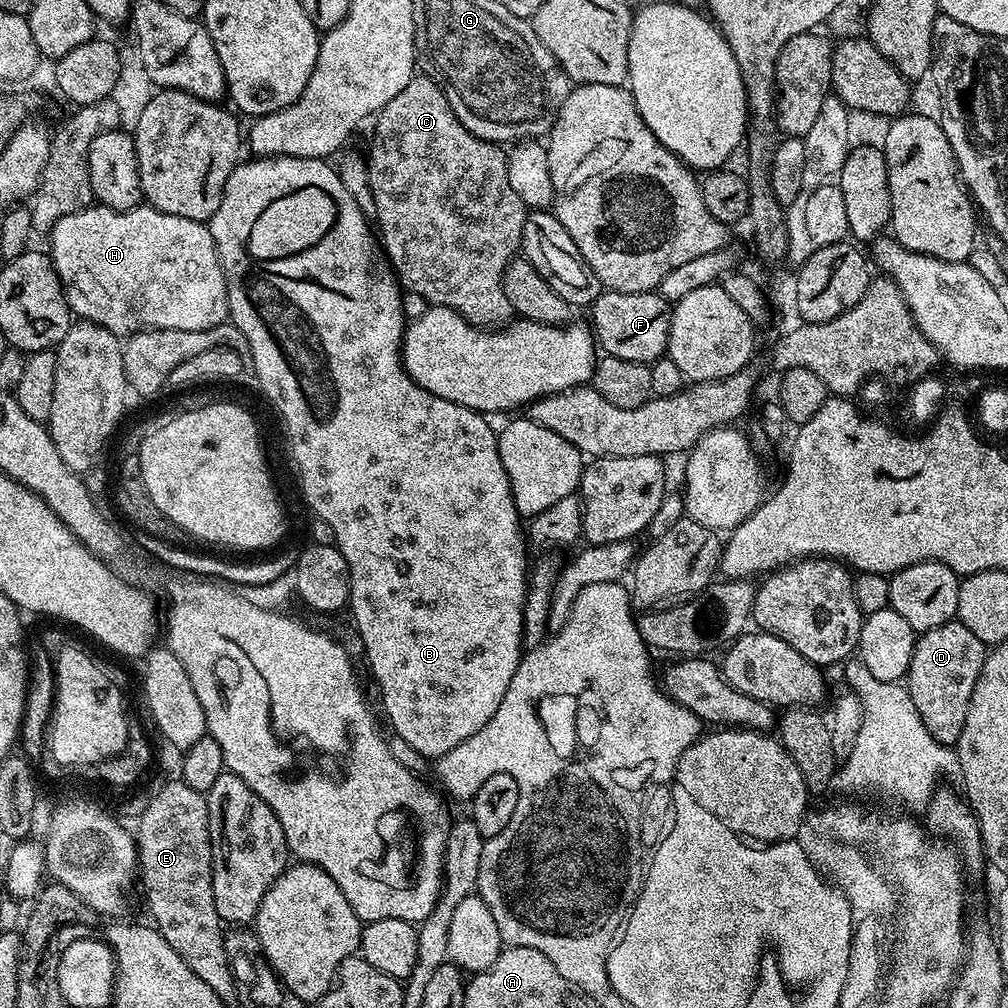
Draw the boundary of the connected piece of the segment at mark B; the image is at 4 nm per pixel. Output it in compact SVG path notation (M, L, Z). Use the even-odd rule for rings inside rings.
M257 156L257 157L255 157L255 158L248 158L248 161L246 161L246 160L247 160L247 159L245 159L245 160L244 160L244 161L243 161L243 162L240 162L240 163L237 163L237 165L236 165L236 169L234 169L234 170L233 170L233 172L232 172L232 173L231 173L231 174L230 174L230 178L226 178L226 186L225 186L225 187L224 187L224 193L223 193L223 194L222 194L222 198L221 198L221 199L220 199L220 201L219 201L219 202L218 202L218 210L214 210L214 214L213 214L213 215L212 215L212 219L211 219L211 220L209 220L209 221L207 221L207 226L208 226L208 229L209 229L209 230L210 230L210 234L211 234L211 235L212 235L212 237L213 237L213 238L214 238L214 246L215 246L215 247L216 247L216 253L217 253L217 254L218 254L218 258L219 258L219 259L220 259L220 265L221 265L221 266L222 266L222 270L223 270L223 271L224 271L224 277L225 277L225 278L226 278L226 294L227 294L227 295L228 295L228 320L229 320L229 321L230 321L230 322L231 322L231 324L233 324L233 325L234 325L234 327L236 327L236 328L237 328L237 329L238 329L238 330L242 330L242 338L246 338L246 342L247 342L247 343L248 343L248 345L249 345L249 346L250 346L250 358L251 358L251 359L252 359L252 363L251 363L251 365L250 365L250 368L251 368L251 371L252 371L252 370L254 370L254 371L256 371L256 380L257 380L257 382L258 382L258 383L260 383L260 388L261 388L261 390L262 390L262 391L264 391L264 392L265 392L265 394L266 394L266 395L268 395L268 400L269 400L269 402L270 402L270 403L272 403L272 404L273 404L273 406L274 406L274 407L276 407L276 408L277 408L277 410L278 410L278 411L280 411L280 416L281 416L281 418L282 418L282 419L284 419L284 424L285 424L285 426L286 426L286 427L288 427L288 436L289 436L289 438L290 438L290 439L292 439L292 460L293 460L293 462L294 462L294 463L296 463L296 472L297 472L297 474L298 474L298 475L300 475L300 488L301 488L301 490L302 490L302 491L304 491L304 500L305 500L305 502L306 502L306 503L308 503L308 504L309 504L309 506L310 506L310 507L312 507L312 508L313 508L313 510L314 510L314 511L316 511L316 513L315 513L315 515L316 515L316 516L317 516L317 517L319 517L319 519L322 519L322 520L325 520L325 521L326 521L326 522L330 522L330 526L334 526L334 538L335 538L335 539L336 539L336 543L335 543L335 545L336 545L336 547L337 547L337 548L339 548L339 549L340 549L340 553L341 553L341 554L342 554L342 558L346 558L346 562L347 562L347 563L348 563L348 569L349 569L349 570L350 570L350 613L351 613L351 612L352 612L352 620L353 620L353 622L354 622L354 623L356 623L356 632L357 632L357 634L358 634L358 635L360 635L360 640L361 640L361 642L362 642L362 643L364 643L364 656L365 656L365 658L366 658L366 659L368 659L368 668L369 668L369 670L370 670L370 671L372 671L372 676L373 676L373 678L374 678L374 679L376 679L376 688L377 688L377 690L378 690L378 691L380 691L380 704L381 704L381 706L382 706L382 707L384 707L384 716L385 716L385 718L386 718L386 719L388 719L388 720L389 720L389 722L390 722L390 723L392 723L392 728L393 728L393 730L394 730L394 731L396 731L396 732L397 732L397 734L398 734L398 735L400 735L400 740L401 740L401 742L402 742L402 743L404 743L404 744L405 744L405 746L406 746L406 747L408 747L408 748L413 748L413 750L414 750L414 751L416 751L416 752L417 752L417 754L418 754L418 755L420 755L420 756L429 756L429 758L435 758L435 757L438 757L438 756L444 756L444 755L446 755L446 754L447 754L447 753L448 753L448 752L449 752L449 751L450 751L450 750L454 750L454 746L462 746L462 742L466 742L466 738L470 738L470 737L471 737L471 736L473 736L473 735L474 735L474 734L478 734L478 730L482 730L482 726L486 726L486 722L490 722L490 718L494 718L494 710L498 710L498 706L502 706L502 698L506 698L506 689L507 689L507 688L509 688L509 686L510 686L510 678L514 678L514 674L515 674L515 673L516 673L516 671L517 671L517 670L518 670L518 666L519 666L519 665L520 665L520 658L521 658L521 655L522 655L522 645L523 645L523 642L524 642L524 597L525 597L525 595L526 595L526 589L527 589L527 586L528 586L528 578L529 578L529 575L530 575L530 572L529 572L529 568L530 568L530 559L529 559L529 560L528 560L528 556L527 556L527 554L526 554L526 553L524 553L524 548L525 548L525 549L526 549L526 532L525 532L525 529L524 529L524 528L523 528L523 527L522 527L522 517L521 517L521 515L520 515L520 511L518 511L518 509L516 509L516 507L515 507L515 506L514 506L514 498L513 498L513 497L512 497L512 491L511 491L511 490L510 490L510 478L506 478L506 466L502 466L502 458L501 458L501 457L500 457L500 455L499 455L499 454L498 454L498 432L497 432L497 429L496 429L496 428L495 428L495 427L494 427L494 428L493 428L493 429L492 429L492 428L491 428L491 426L490 426L490 425L488 425L488 424L487 424L487 422L486 422L486 421L484 421L484 420L487 420L487 419L485 419L485 417L484 417L484 416L483 416L483 415L481 415L481 413L478 413L478 412L475 412L475 411L474 411L474 410L470 410L470 409L469 409L469 408L467 408L467 407L466 407L466 406L458 406L458 405L457 405L457 404L455 404L455 403L454 403L454 402L450 402L450 401L449 401L449 400L447 400L447 399L446 399L446 398L438 398L438 397L437 397L437 396L435 396L435 395L434 395L434 394L430 394L430 390L422 390L422 389L421 389L421 388L419 388L419 387L418 387L418 385L416 385L416 384L415 384L415 383L414 383L414 381L412 381L412 379L411 379L411 378L410 378L410 374L406 374L406 370L405 370L405 369L404 369L404 362L403 362L403 360L401 360L401 358L400 358L400 345L401 345L401 344L403 344L403 342L404 342L404 329L405 329L405 327L406 327L406 321L405 321L405 319L404 319L404 311L403 311L403 310L402 310L402 289L401 289L401 287L400 287L400 285L399 285L399 283L398 283L398 281L397 281L397 279L396 279L396 277L395 277L395 275L393 275L393 273L392 273L392 272L391 272L391 271L389 271L389 269L388 269L388 268L387 268L387 267L384 267L384 268L385 268L385 269L384 269L384 268L380 268L380 269L378 269L378 268L377 268L377 266L376 266L376 252L377 252L377 256L378 256L378 248L377 248L377 245L376 245L376 248L375 248L375 246L374 246L374 245L372 245L372 238L373 238L373 242L374 242L374 232L373 232L373 229L372 229L372 232L371 232L371 230L370 230L370 229L368 229L368 224L370 224L370 220L369 220L369 217L367 217L367 216L364 216L364 214L363 214L363 212L362 212L362 210L360 210L360 209L359 209L359 208L358 208L358 204L357 204L357 203L356 203L356 202L355 202L355 199L354 199L354 198L352 198L352 197L351 197L351 194L350 194L350 191L349 191L349 190L346 190L346 186L344 186L344 185L343 185L343 184L342 184L342 178L341 178L341 177L340 177L340 176L339 176L339 174L338 174L338 172L337 172L337 169L336 169L336 168L335 168L335 167L333 167L333 165L332 165L332 168L331 168L331 166L330 166L330 165L328 165L328 164L331 164L331 163L329 163L329 161L328 161L328 160L327 160L327 159L322 159L322 160L315 160L315 159L314 159L314 158L298 158L298 157L297 157L297 156Z

